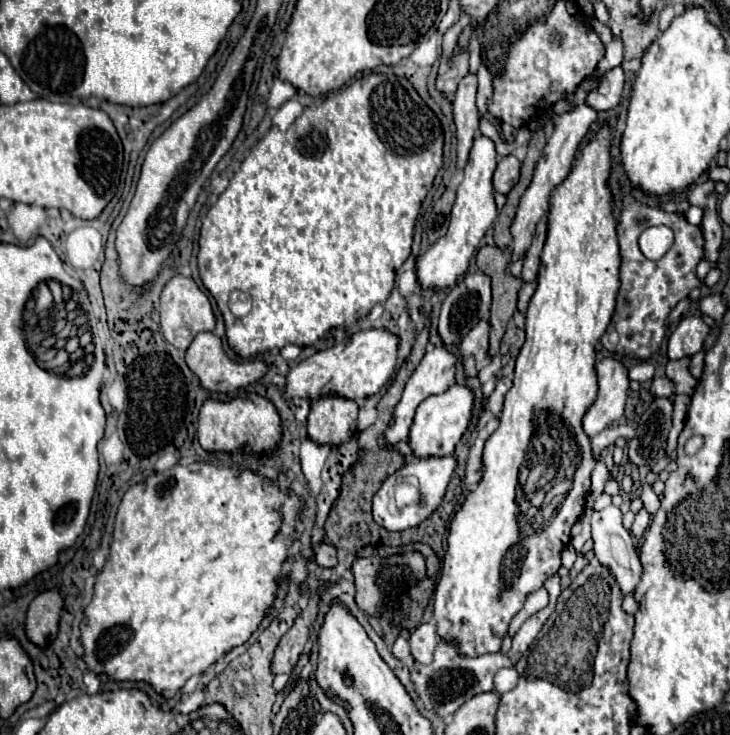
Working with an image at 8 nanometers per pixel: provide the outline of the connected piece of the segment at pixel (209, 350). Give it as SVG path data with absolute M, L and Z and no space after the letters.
M198 333L196 339L192 341L192 345L186 351L186 361L188 361L188 367L198 375L200 383L206 389L210 389L210 391L222 391L222 393L230 393L234 389L246 387L250 383L256 383L268 371L268 365L264 361L258 361L258 359L256 361L232 361L226 355L220 337L214 335L214 333Z

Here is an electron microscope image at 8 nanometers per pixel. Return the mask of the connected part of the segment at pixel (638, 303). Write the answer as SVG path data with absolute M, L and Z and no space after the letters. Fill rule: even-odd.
M624 195L616 233L622 257L620 289L616 297L616 311L610 321L610 327L602 337L602 345L612 353L648 359L658 351L662 339L666 337L666 319L670 311L680 299L688 297L690 289L700 287L700 281L696 277L696 265L704 257L702 229L690 225L682 215L662 213L660 209L652 209L632 195ZM640 219L644 219L644 223L638 223ZM652 225L666 225L674 231L674 243L660 261L646 259L638 249L640 233Z

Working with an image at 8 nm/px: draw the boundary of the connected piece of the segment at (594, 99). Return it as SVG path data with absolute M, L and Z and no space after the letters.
M612 69L608 77L600 83L600 89L588 93L588 105L596 111L612 111L620 99L622 99L622 87L624 87L624 73L622 69Z

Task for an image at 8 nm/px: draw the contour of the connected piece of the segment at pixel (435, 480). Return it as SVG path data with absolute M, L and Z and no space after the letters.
M454 455L450 457L412 457L402 469L398 469L380 491L374 495L372 501L372 513L376 517L376 523L382 525L388 531L404 531L408 527L420 525L436 507L440 507L448 481L454 475L458 467L458 461Z

